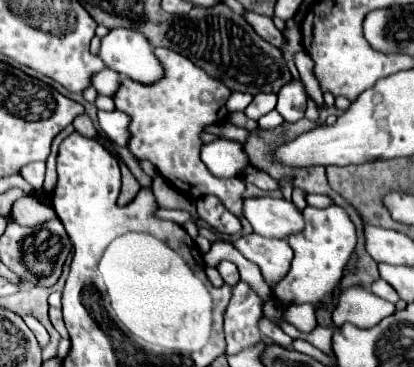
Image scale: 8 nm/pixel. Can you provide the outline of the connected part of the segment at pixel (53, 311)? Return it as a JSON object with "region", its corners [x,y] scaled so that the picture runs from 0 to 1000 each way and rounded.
{"region":[[[121,839],[121,877],[126,877],[126,888],[145,905],[150,921],[164,921],[164,905],[159,905],[155,872],[150,872],[150,850],[145,850],[140,839]]]}

